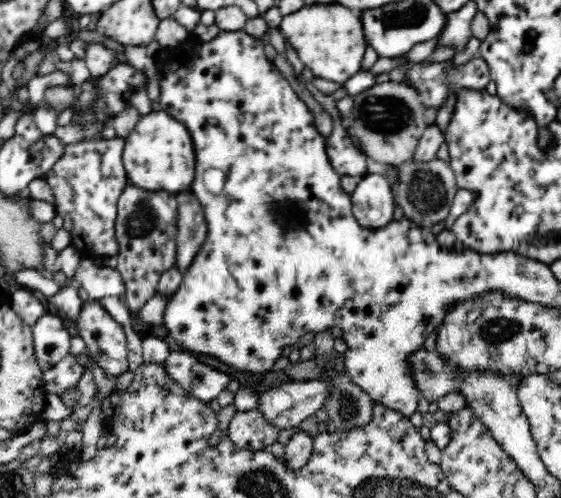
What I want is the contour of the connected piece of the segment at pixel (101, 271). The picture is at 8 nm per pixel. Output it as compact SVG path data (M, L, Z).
M81 258L80 266L75 272L73 287L77 286L83 286L90 299L95 301L115 296L123 303L127 293L127 286L116 269L95 267L91 260L85 258Z

